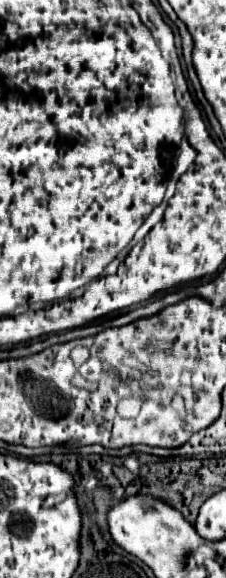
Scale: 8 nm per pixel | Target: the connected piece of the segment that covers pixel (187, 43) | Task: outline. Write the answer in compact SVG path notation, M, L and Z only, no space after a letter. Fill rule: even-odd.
M174 18L174 22L176 22L176 26L178 26L178 30L180 30L180 36L182 36L182 54L184 54L188 72L190 72L190 76L194 76L194 70L192 70L192 64L190 64L190 56L192 56L192 48L194 48L192 36L190 36L190 32L186 30L186 26L184 26L178 18Z

